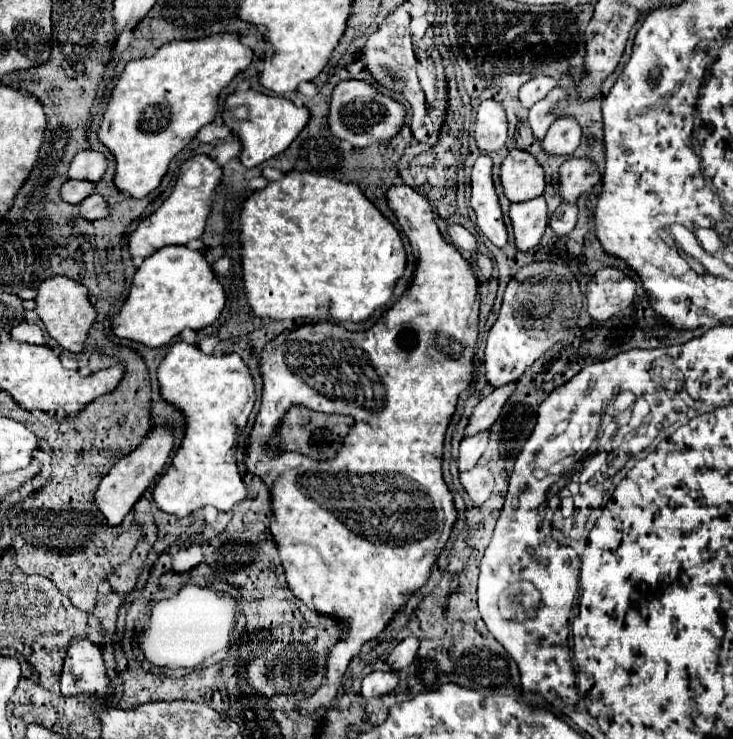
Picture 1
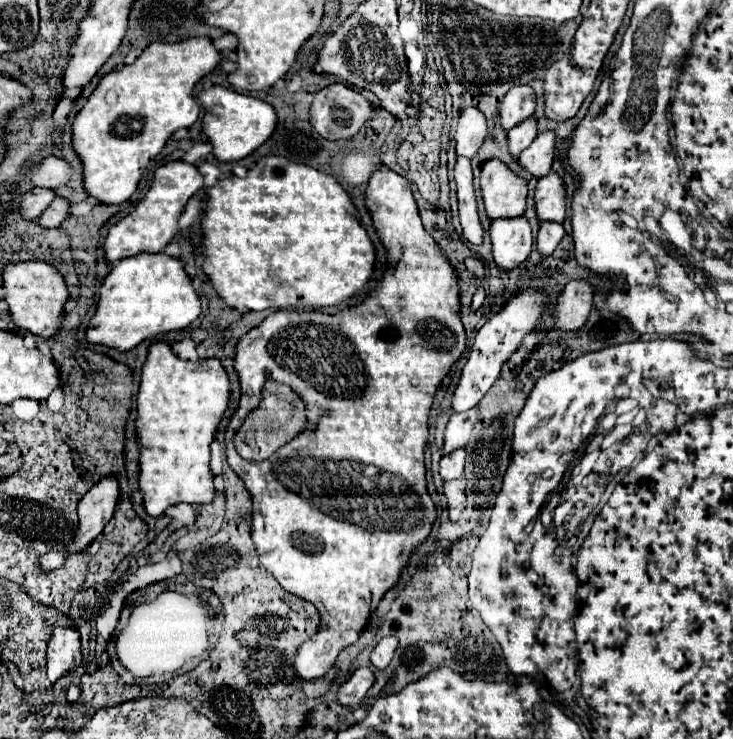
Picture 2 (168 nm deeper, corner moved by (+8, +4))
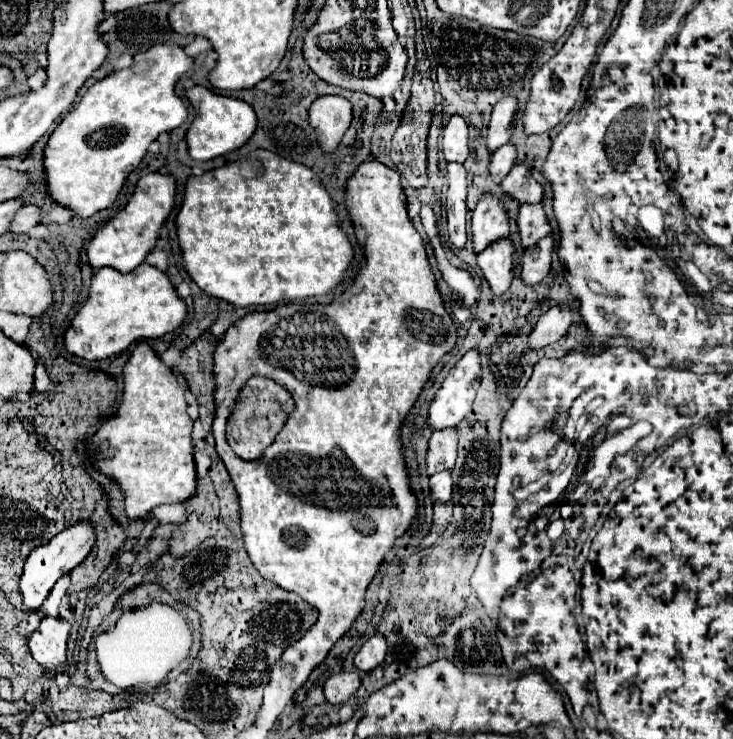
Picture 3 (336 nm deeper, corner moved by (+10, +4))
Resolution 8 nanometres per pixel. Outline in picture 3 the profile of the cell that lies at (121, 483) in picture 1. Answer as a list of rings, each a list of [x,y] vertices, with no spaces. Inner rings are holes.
[[[79,520],[71,526],[67,526],[65,530],[61,530],[55,538],[51,538],[47,544],[35,548],[27,562],[25,562],[25,570],[23,570],[23,576],[21,576],[21,596],[23,596],[23,602],[29,610],[39,610],[43,600],[47,598],[47,594],[51,592],[51,588],[55,586],[55,582],[59,580],[61,574],[73,570],[77,564],[83,562],[83,558],[89,554],[89,550],[93,548],[93,542],[97,542],[97,530],[95,530],[95,524],[89,522],[89,520]]]

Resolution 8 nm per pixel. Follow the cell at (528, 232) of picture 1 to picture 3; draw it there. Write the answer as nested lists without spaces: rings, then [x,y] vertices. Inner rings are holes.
[[[509,238],[493,242],[493,246],[487,246],[481,254],[477,254],[479,270],[483,272],[495,296],[501,296],[509,288],[515,272],[515,258],[517,250]]]

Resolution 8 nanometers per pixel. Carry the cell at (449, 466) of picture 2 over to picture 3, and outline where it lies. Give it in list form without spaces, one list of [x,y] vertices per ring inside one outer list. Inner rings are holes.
[[[441,470],[441,472],[433,474],[429,478],[429,488],[431,488],[431,496],[435,500],[449,502],[451,500],[451,492],[453,492],[453,476],[451,476],[451,470]]]

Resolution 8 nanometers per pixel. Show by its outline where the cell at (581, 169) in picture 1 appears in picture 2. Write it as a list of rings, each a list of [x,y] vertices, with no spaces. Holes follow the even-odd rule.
[[[551,170],[535,188],[535,212],[539,222],[563,222],[565,218],[565,188],[557,172]]]

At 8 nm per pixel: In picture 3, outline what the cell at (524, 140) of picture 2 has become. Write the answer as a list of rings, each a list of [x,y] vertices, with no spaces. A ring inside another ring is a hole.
[[[505,144],[505,146],[497,148],[491,156],[493,180],[501,182],[507,176],[507,172],[511,170],[511,166],[515,164],[515,160],[517,160],[517,148],[513,144]]]

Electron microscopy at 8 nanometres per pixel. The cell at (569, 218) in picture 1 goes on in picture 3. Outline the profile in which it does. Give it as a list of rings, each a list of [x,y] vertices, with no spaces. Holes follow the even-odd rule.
[[[549,234],[541,242],[537,242],[533,248],[525,250],[523,266],[521,266],[521,278],[527,284],[537,284],[537,282],[541,282],[549,274],[553,248],[555,248],[555,240]]]

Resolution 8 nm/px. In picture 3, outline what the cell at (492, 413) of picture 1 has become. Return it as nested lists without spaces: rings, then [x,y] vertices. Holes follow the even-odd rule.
[[[451,426],[449,430],[435,430],[429,440],[427,450],[427,474],[435,474],[445,468],[453,468],[457,458],[457,442],[459,442],[459,430],[457,426]]]

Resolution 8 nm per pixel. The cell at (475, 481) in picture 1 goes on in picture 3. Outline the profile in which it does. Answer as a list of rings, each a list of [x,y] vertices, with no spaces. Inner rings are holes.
[[[439,502],[439,504],[435,504],[435,508],[433,508],[433,526],[431,526],[431,532],[429,532],[429,536],[419,544],[419,548],[431,546],[431,544],[445,532],[445,528],[447,528],[449,522],[451,522],[451,518],[453,518],[453,502]]]

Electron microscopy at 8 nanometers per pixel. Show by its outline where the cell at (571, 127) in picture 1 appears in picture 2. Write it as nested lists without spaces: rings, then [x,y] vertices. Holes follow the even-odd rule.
[[[543,132],[539,134],[533,144],[519,154],[519,164],[535,178],[543,178],[549,174],[553,164],[553,152],[555,152],[555,134]]]

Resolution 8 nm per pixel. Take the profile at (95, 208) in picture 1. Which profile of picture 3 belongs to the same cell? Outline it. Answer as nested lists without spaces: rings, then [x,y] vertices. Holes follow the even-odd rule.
[[[27,204],[25,208],[21,208],[21,210],[17,212],[17,216],[15,216],[13,220],[15,220],[15,222],[11,222],[9,232],[25,234],[25,232],[29,232],[33,226],[39,224],[39,220],[41,220],[41,208],[39,208],[39,206],[33,206],[33,204]]]

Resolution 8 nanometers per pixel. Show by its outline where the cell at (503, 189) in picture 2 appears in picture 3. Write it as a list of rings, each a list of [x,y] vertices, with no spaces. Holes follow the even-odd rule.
[[[483,192],[473,218],[471,218],[471,236],[475,252],[485,250],[491,242],[509,236],[509,214],[505,204],[495,198],[491,192]]]

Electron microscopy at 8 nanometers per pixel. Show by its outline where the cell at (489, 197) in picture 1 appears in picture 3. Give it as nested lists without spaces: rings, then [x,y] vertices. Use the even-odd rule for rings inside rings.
[[[447,164],[449,190],[447,190],[447,228],[449,240],[455,248],[463,248],[467,242],[467,176],[463,164]]]

